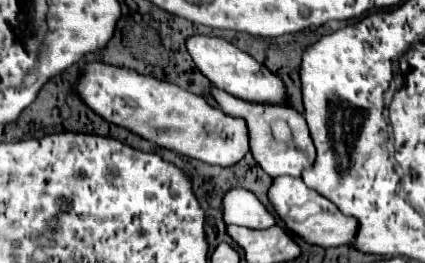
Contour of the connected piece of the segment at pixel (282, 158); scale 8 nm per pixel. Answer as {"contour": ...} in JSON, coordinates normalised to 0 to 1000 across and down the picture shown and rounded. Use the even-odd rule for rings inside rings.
{"contour":[[[499,335],[499,365],[508,373],[513,403],[541,433],[541,441],[560,441],[560,449],[579,449],[584,471],[584,502],[588,502],[588,578],[598,593],[598,608],[607,616],[607,631],[640,677],[654,669],[711,669],[711,654],[720,639],[729,639],[744,608],[744,570],[720,479],[720,456],[711,433],[701,433],[692,411],[673,411],[673,403],[626,403],[626,395],[593,395],[579,380],[565,380],[527,342]],[[645,456],[668,456],[678,464],[682,494],[687,494],[687,548],[678,540],[654,540],[640,510],[640,464]]]}

